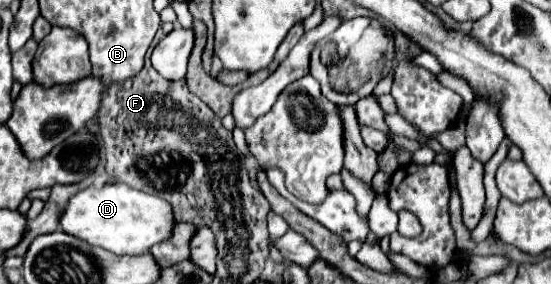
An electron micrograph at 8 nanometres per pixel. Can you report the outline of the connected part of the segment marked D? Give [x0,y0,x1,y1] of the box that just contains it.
[58,183,174,255]

